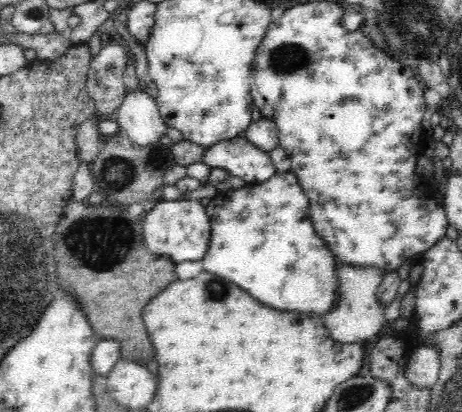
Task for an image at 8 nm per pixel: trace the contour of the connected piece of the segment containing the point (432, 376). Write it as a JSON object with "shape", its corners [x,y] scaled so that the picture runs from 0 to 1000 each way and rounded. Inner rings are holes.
{"shape":[[[933,840],[903,842],[890,857],[877,908],[892,934],[933,942],[948,927],[952,893],[955,876],[946,850]]]}

